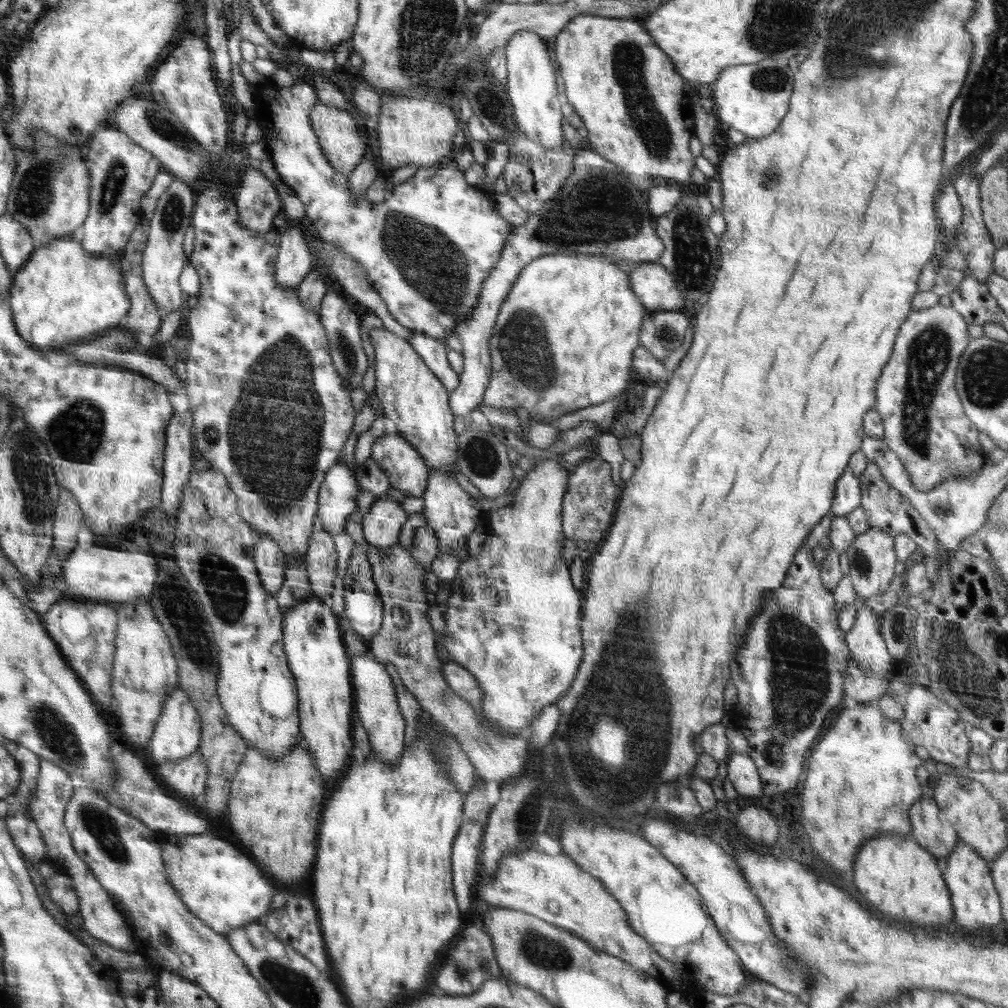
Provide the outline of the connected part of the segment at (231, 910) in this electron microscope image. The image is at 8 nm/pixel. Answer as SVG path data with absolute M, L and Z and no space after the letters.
M204 834L190 835L170 835L164 836L164 861L166 870L169 873L170 882L173 883L174 890L181 897L182 902L189 907L197 918L204 921L212 930L218 934L225 935L234 929L246 927L256 918L264 916L272 904L272 896L276 894L274 880L270 879L265 871L252 862L248 856L244 856L236 844L232 846L226 840L206 836Z

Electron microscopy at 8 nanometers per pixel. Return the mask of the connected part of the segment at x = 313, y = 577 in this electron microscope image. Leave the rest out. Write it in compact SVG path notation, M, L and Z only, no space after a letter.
M322 526L314 530L309 538L308 554L305 562L307 565L308 578L311 584L312 594L315 597L326 599L332 592L332 582L336 574L336 547L332 542L332 536Z

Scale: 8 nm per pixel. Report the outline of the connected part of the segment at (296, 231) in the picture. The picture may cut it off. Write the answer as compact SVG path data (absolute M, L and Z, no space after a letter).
M297 222L288 224L281 232L274 278L286 292L294 292L313 268L312 255L302 233Z

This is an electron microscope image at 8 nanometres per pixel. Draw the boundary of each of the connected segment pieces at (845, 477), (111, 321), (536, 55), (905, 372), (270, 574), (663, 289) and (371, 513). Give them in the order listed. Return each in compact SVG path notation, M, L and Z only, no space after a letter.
M846 468L835 484L835 495L831 504L834 516L845 517L861 506L861 486L859 477Z
M77 234L60 237L39 248L36 247L29 262L14 275L14 284L9 287L9 293L18 334L34 350L43 353L56 352L56 348L60 346L70 346L90 337L102 336L129 314L131 300L125 287L120 255L93 257L84 250Z
M522 29L515 32L504 47L507 64L506 92L513 104L516 131L547 149L562 146L565 138L562 130L562 108L566 100L558 93L556 64L549 55L547 42L536 31Z
M940 304L922 310L911 311L900 326L895 338L890 362L876 383L874 409L882 419L886 445L902 461L904 473L913 487L920 492L933 489L943 482L959 478L962 471L978 472L986 461L986 452L980 445L979 430L965 415L962 401L955 387L955 374L962 351L970 342L968 323L953 307Z
M260 537L256 559L261 582L270 594L276 594L285 582L284 551L272 537Z
M657 262L626 265L630 290L646 310L678 311L685 306L684 296L669 272Z
M386 494L375 499L370 510L363 514L363 533L368 544L383 549L399 542L398 537L407 515L398 501Z

